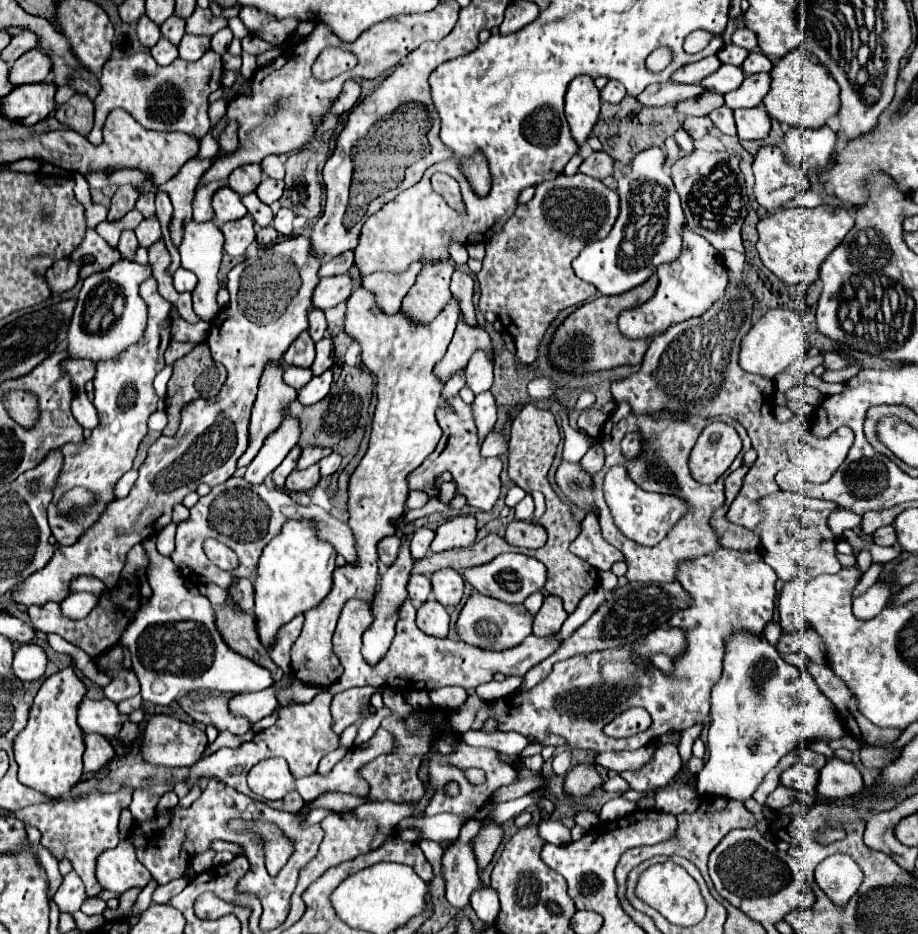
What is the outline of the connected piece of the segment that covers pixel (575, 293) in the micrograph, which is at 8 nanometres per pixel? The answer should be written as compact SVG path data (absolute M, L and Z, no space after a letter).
M575 173L571 177L559 175L553 181L543 181L541 185L535 185L533 199L529 203L517 205L511 219L487 243L487 255L483 259L483 269L477 273L477 279L481 285L479 309L483 313L487 313L487 311L497 313L505 331L515 341L515 347L517 347L515 355L523 363L533 363L537 359L543 335L549 329L549 325L557 319L559 311L563 311L571 305L585 303L597 295L597 289L593 285L587 285L573 273L571 261L577 257L577 253L587 243L607 237L613 223L617 221L617 213L619 213L617 191L609 189L599 179L587 177L583 173Z

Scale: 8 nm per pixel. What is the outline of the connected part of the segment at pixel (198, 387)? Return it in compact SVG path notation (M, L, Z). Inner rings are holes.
M201 343L201 345L195 345L193 351L181 359L175 361L175 369L173 369L173 375L169 379L169 385L167 385L167 397L165 397L165 403L167 403L167 415L169 415L169 423L167 427L163 429L163 435L165 437L173 437L179 429L179 423L181 423L181 409L195 401L195 399L213 399L217 397L217 393L221 391L221 385L225 383L225 377L227 377L227 371L221 363L215 363L211 353L209 353L209 345L207 343Z

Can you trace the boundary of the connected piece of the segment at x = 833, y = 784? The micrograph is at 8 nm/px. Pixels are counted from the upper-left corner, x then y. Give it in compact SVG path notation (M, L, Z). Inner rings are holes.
M829 757L825 767L821 769L819 783L817 783L817 797L821 799L845 799L859 795L865 789L861 773L855 769L855 765L839 759Z

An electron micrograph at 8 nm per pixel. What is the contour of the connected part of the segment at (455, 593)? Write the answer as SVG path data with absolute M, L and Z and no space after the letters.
M441 569L441 571L433 573L431 583L433 583L433 597L443 607L455 607L461 601L463 589L465 589L465 581L463 581L459 571Z

